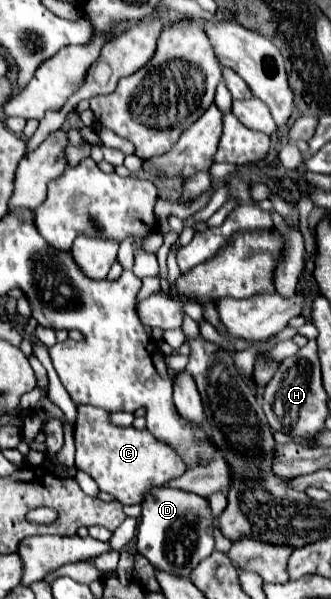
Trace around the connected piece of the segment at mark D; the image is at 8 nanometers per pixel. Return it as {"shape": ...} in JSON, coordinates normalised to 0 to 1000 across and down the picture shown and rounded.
{"shape":[[[456,813],[438,823],[426,846],[432,856],[414,876],[414,920],[438,927],[462,947],[541,963],[565,963],[601,943],[601,937],[644,923],[650,863],[625,830],[529,813]]]}

